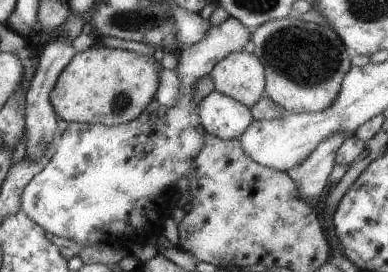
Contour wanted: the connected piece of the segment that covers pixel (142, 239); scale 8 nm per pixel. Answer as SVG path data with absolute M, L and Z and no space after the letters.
M231 16L217 26L211 25L205 32L205 38L182 47L175 67L179 81L178 100L167 108L162 118L157 118L155 125L151 124L150 120L140 123L136 119L113 126L68 123L66 129L57 135L53 154L47 164L25 184L19 196L22 214L38 224L43 231L53 236L68 238L82 246L102 242L111 246L130 247L136 242L144 244L151 236L160 234L162 223L168 218L168 214L165 214L168 198L175 192L173 184L179 178L185 179L193 158L203 146L201 138L206 132L199 122L197 106L193 104L193 88L197 84L197 78L211 72L213 65L227 54L247 51L251 33L250 28Z

